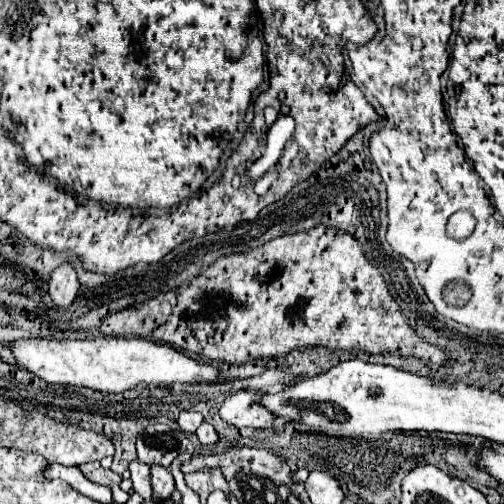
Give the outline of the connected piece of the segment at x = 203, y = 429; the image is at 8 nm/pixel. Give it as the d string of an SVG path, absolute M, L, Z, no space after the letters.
M206 422L200 424L200 428L196 430L196 436L198 436L198 440L200 440L202 446L208 446L208 444L216 444L218 442L216 430L210 424L206 424Z

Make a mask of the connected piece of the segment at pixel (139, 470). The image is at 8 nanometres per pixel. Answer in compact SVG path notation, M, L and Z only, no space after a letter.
M134 460L134 462L130 464L130 474L132 474L130 478L132 478L132 488L134 488L134 492L138 492L146 502L154 500L152 488L150 488L150 466L146 466L146 464Z

